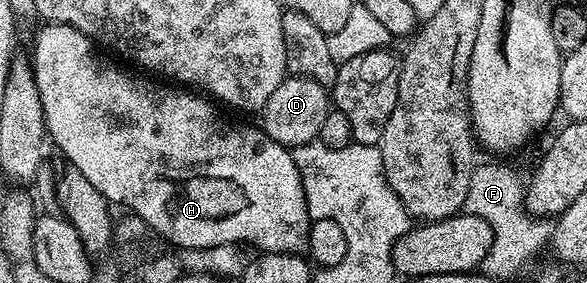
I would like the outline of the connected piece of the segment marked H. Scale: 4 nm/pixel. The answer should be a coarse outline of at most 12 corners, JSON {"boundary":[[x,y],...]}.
{"boundary":[[31,41],[45,131],[181,250],[308,249],[290,149],[185,86]]}

